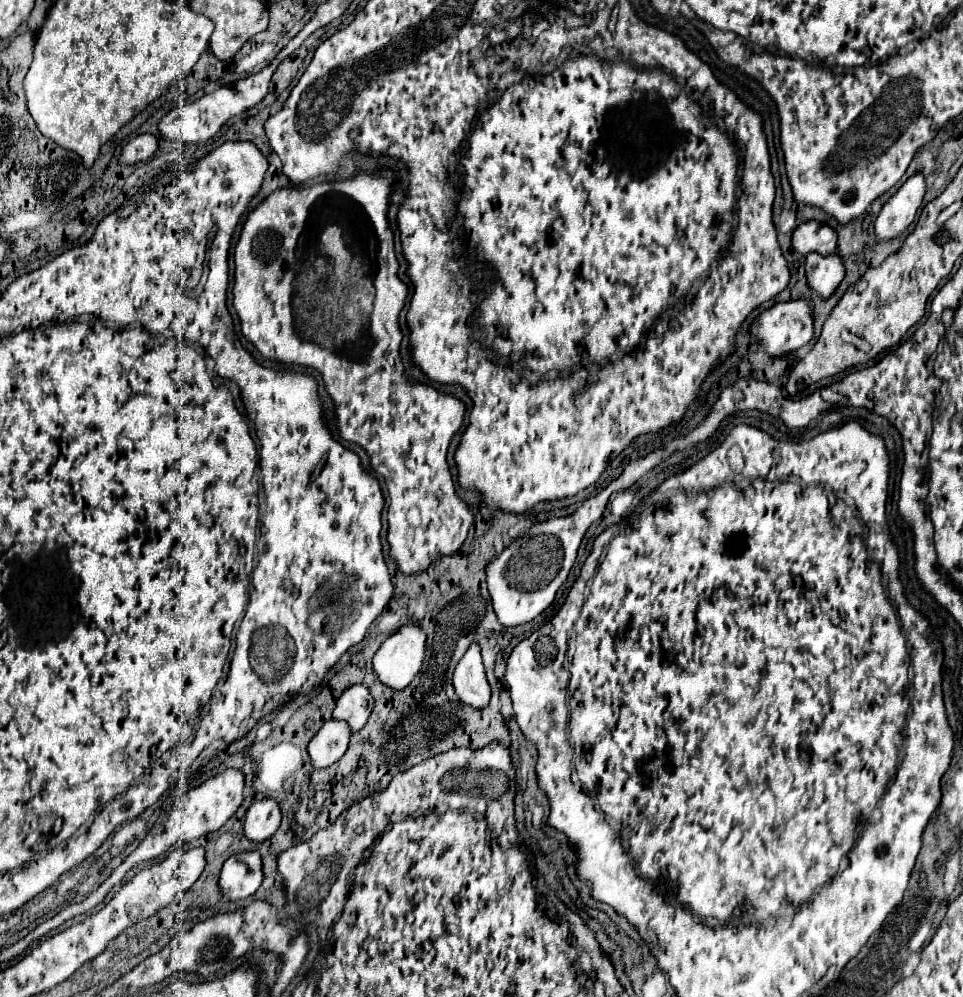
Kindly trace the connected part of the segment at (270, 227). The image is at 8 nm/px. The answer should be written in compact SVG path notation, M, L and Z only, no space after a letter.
M360 172L354 178L338 180L338 182L324 182L324 184L314 184L302 190L276 190L272 192L260 206L256 206L250 214L248 220L242 228L234 262L236 262L236 284L234 284L234 308L240 316L240 328L242 334L256 346L256 350L270 360L278 360L288 366L308 366L320 372L324 378L324 384L328 392L332 394L336 402L336 416L338 416L338 430L344 440L360 444L372 458L372 468L376 474L382 474L388 486L390 494L390 511L388 512L388 534L387 540L390 545L390 554L396 560L398 568L404 574L414 574L418 570L426 570L438 556L454 554L460 550L462 542L466 540L466 534L474 522L474 514L466 506L464 500L458 500L448 462L446 462L446 450L450 446L450 440L454 432L461 426L465 416L465 406L458 398L442 394L434 388L428 388L424 384L414 384L406 380L402 358L400 358L400 344L402 344L402 332L398 326L398 314L404 306L408 287L398 278L398 260L394 252L394 240L392 240L392 230L388 226L386 210L388 210L388 200L390 200L390 184L396 180L392 172L382 172L378 176L370 176Z

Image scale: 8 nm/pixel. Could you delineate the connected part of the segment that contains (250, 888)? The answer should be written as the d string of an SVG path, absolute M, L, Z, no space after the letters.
M258 848L230 856L220 874L220 890L228 900L252 896L264 880L262 858Z

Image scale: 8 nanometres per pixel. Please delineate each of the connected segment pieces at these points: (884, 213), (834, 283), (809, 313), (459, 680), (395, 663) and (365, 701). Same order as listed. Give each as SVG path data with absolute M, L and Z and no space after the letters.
M916 172L882 206L880 216L874 222L876 236L880 240L900 236L910 226L910 222L914 220L918 208L922 206L924 194L926 194L926 178L922 172Z
M818 252L806 254L806 276L814 294L828 298L844 280L844 268L840 254L832 252L830 256L822 256Z
M810 300L778 302L756 320L752 332L768 354L786 356L812 340L814 304Z
M472 644L454 670L454 690L458 698L474 708L488 706L490 686L480 656L480 646Z
M404 624L380 646L374 656L376 676L394 690L406 688L422 668L426 656L426 632L420 626Z
M354 684L342 692L332 716L336 720L346 720L352 732L356 732L366 724L368 716L372 714L374 702L376 700L370 694L370 688L366 684Z

